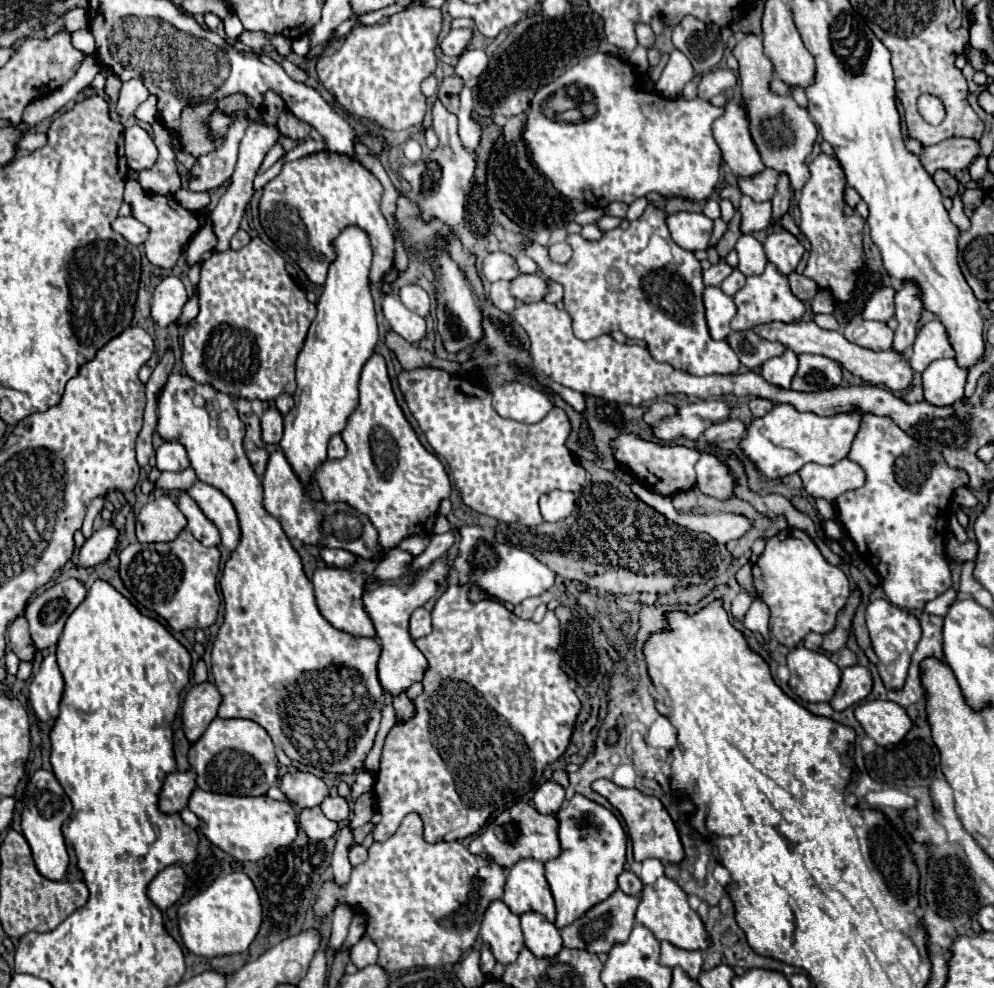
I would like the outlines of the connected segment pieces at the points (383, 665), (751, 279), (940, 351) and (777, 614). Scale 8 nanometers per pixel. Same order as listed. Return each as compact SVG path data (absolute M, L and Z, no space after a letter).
M443 556L435 560L429 568L415 574L411 584L377 584L375 588L363 594L363 608L369 614L377 630L377 638L381 640L379 644L383 648L381 658L379 658L379 680L385 692L391 692L393 696L409 688L413 682L421 680L423 672L427 670L425 656L415 648L409 636L409 616L415 608L423 606L427 600L431 600L437 594L447 574L449 574L449 564L447 564L447 556Z
M771 262L765 266L765 270L757 276L747 276L747 284L733 296L733 302L737 306L737 314L731 320L731 330L751 330L759 324L767 322L797 322L805 314L805 304L795 298L789 290L787 276L781 274Z
M931 320L917 330L913 352L909 356L909 366L913 368L913 372L923 372L933 360L953 356L955 350L951 348L947 334L943 332L943 326L937 320Z
M785 528L767 540L763 554L753 564L753 586L771 612L769 624L773 636L787 648L795 648L807 632L831 632L837 612L851 594L843 570L829 564L809 534L797 528Z

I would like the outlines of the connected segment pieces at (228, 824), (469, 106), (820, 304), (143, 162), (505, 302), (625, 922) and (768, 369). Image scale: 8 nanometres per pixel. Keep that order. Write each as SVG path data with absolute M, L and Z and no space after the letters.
M195 788L187 808L201 820L199 832L217 848L231 854L237 860L243 862L255 862L265 858L267 854L275 852L281 846L291 844L297 836L297 822L295 822L295 810L289 802L277 802L267 796L225 796L225 794L213 794L205 792L201 788Z
M463 86L463 90L459 92L459 138L463 142L463 146L467 150L475 150L479 144L479 136L481 136L481 128L479 124L473 120L471 112L473 112L473 98L471 98L471 90L467 86Z
M819 290L817 296L813 298L813 306L811 306L811 308L813 308L815 314L821 314L821 312L831 314L833 308L835 308L835 302L833 302L831 292L827 292L827 290Z
M131 126L125 132L125 156L129 168L141 172L155 164L159 152L153 138L141 126Z
M503 280L491 284L491 288L489 288L489 298L491 298L491 302L493 302L495 308L499 308L501 312L507 312L507 314L511 314L511 312L515 310L515 306L517 306L515 298L509 294L507 282L503 282Z
M615 890L607 900L595 904L581 918L577 918L569 926L561 928L563 946L581 948L581 950L587 950L587 952L593 952L593 954L609 952L613 944L619 944L619 942L627 940L627 936L631 934L631 928L635 924L635 908L637 908L637 904L639 904L639 896L635 898L635 896L627 896L621 890Z
M785 350L781 356L775 356L763 364L761 376L781 388L789 388L791 380L797 372L797 354L793 350Z

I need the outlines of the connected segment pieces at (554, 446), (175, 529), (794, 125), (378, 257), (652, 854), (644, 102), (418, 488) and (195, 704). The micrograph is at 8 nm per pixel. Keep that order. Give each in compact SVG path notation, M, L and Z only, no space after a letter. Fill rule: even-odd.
M417 368L411 372L401 372L397 378L409 410L425 432L427 442L447 460L459 498L475 512L487 514L507 524L521 522L525 526L539 526L543 524L543 516L539 512L541 494L551 490L581 490L583 476L587 476L587 472L565 446L571 424L561 408L553 406L553 410L537 424L521 424L509 418L501 418L491 408L491 392L485 386L477 386L461 376L451 376L437 368ZM463 388L475 388L475 396L463 394Z
M167 496L145 504L135 520L139 542L173 542L187 526L183 512Z
M745 34L741 42L733 48L733 56L739 62L739 76L743 80L743 102L747 106L751 136L759 148L763 164L769 168L783 168L791 176L793 190L801 190L809 180L809 170L805 158L811 154L813 142L817 138L817 128L809 120L807 110L799 108L793 96L777 96L771 94L767 84L773 78L773 64L763 54L761 38L755 34Z
M315 152L309 156L303 156L299 160L293 162L285 162L283 170L269 180L263 186L261 192L261 200L259 200L259 222L265 230L265 234L271 238L271 242L285 252L291 260L295 260L299 264L299 268L307 274L307 278L313 284L323 284L325 276L327 276L327 268L331 264L331 260L335 260L335 248L333 248L333 240L335 236L339 236L339 232L347 226L347 224L359 224L359 228L363 228L369 238L371 238L371 246L373 246L373 266L371 266L371 282L379 282L393 266L393 234L387 226L385 216L381 214L381 196L383 196L383 186L381 182L355 158L351 156L341 156L335 152Z
M597 780L593 782L593 790L599 792L601 796L605 796L611 806L615 806L621 816L625 818L625 824L629 828L629 838L633 844L633 858L637 862L643 862L647 858L657 858L661 862L671 862L671 864L679 864L685 856L683 852L683 844L679 838L679 832L675 828L675 824L671 824L671 816L667 814L665 806L661 804L659 798L655 796L645 796L641 794L637 788L619 788L615 786L611 780Z
M593 54L569 68L563 76L553 80L551 84L537 90L527 110L525 126L523 126L523 140L529 150L529 158L533 166L551 180L551 184L567 198L579 198L591 204L593 208L605 208L609 202L625 202L631 204L635 198L641 198L649 192L657 192L665 198L681 196L687 200L707 200L715 184L719 182L719 162L721 150L711 134L711 124L715 118L723 114L723 108L711 106L707 100L685 100L675 98L667 100L659 94L637 90L637 76L635 68L619 60L611 54ZM575 84L577 88L587 88L597 106L597 114L577 124L555 122L541 112L541 102L559 88Z
M373 354L361 370L359 406L347 418L341 438L347 446L345 458L325 460L315 470L323 500L345 500L359 512L367 514L379 532L379 544L383 550L395 548L411 534L431 534L439 502L451 494L449 476L439 458L423 448L403 416L381 354ZM415 476L423 476L423 482L415 482Z
M203 682L189 690L181 708L181 726L191 744L201 738L211 720L217 716L219 704L219 692L211 682Z

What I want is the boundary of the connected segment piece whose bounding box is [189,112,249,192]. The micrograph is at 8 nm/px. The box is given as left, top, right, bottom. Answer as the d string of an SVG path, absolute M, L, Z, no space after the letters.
M239 112L237 120L229 128L225 144L215 148L213 152L199 156L195 166L189 172L189 190L191 192L209 192L211 188L221 186L231 178L238 158L239 140L243 138L249 126L249 118Z

